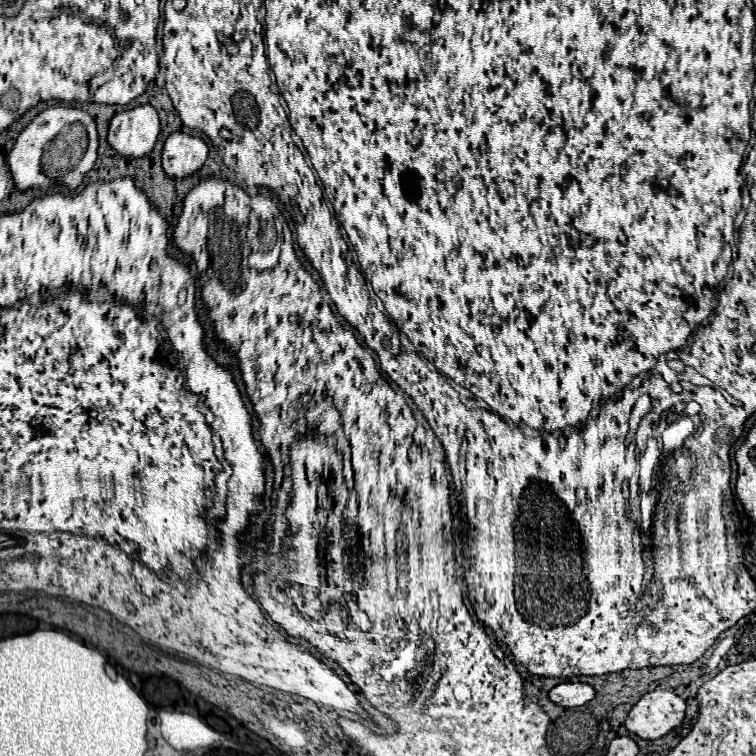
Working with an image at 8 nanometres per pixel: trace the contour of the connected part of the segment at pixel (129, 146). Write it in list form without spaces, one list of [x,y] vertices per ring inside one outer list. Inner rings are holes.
[[[138,105],[112,117],[108,143],[124,157],[144,157],[154,149],[158,135],[160,119],[156,109],[152,105]]]

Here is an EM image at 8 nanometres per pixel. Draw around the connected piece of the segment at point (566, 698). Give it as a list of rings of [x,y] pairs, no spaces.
[[[560,683],[550,691],[550,701],[562,707],[580,707],[592,701],[596,695],[594,687],[588,683]]]

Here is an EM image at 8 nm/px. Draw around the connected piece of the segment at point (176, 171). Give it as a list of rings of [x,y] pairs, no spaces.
[[[188,133],[168,135],[162,151],[162,167],[168,177],[184,179],[194,175],[208,159],[208,145]]]

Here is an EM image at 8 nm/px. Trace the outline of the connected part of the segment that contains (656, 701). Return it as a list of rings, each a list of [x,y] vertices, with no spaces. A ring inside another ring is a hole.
[[[672,691],[646,693],[628,713],[626,727],[642,739],[660,739],[684,721],[686,703]]]

